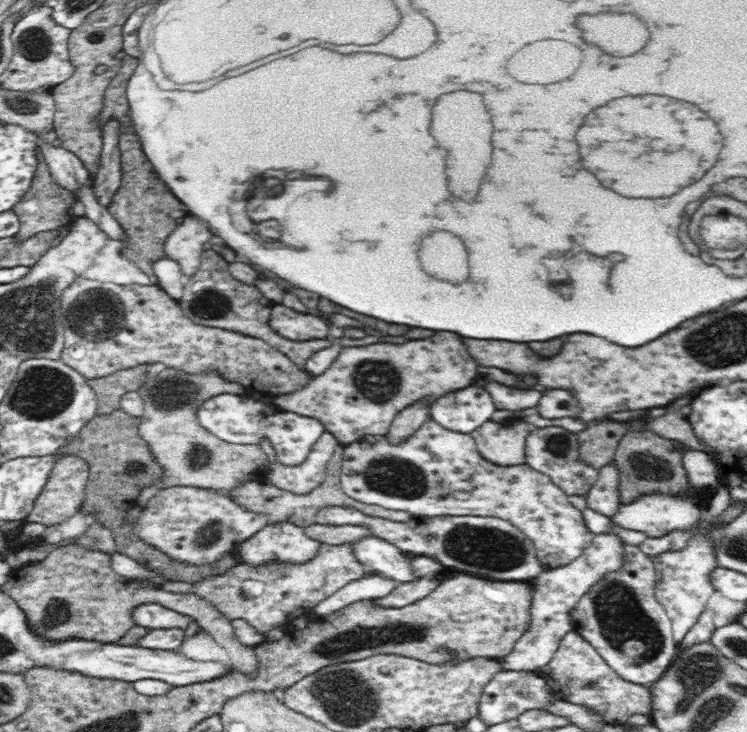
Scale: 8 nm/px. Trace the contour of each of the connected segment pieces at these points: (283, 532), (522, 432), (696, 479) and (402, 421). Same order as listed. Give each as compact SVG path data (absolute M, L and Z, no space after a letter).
M282 522L280 526L266 526L254 538L240 544L234 552L238 564L304 564L316 558L322 542L306 536L302 526Z
M486 422L472 432L480 456L498 466L526 464L526 440L534 430L530 422Z
M686 450L684 452L684 474L690 480L690 486L694 492L698 492L700 488L712 486L716 482L716 474L718 474L718 464L716 460L706 454L706 452L694 452L694 450Z
M420 400L418 404L408 406L406 410L402 410L396 420L392 422L388 434L384 434L384 438L390 444L400 444L404 440L408 440L414 432L418 432L418 428L430 418L430 410L428 404L424 400Z

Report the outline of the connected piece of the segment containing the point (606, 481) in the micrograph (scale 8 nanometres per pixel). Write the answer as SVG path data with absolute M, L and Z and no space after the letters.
M614 458L610 464L600 468L600 476L594 488L588 492L588 510L612 518L618 512L618 508L624 504L618 492L620 484L622 484L622 472L620 464Z

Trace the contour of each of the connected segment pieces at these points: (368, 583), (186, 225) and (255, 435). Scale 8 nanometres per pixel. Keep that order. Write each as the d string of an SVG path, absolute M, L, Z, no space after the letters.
M366 576L360 580L354 580L350 584L346 584L344 588L340 588L336 594L332 594L328 600L316 604L316 608L312 608L312 612L318 618L326 618L342 608L346 608L348 604L360 602L360 600L378 600L388 596L394 588L398 586L396 580L386 580L384 576Z
M188 214L186 220L172 232L172 236L168 236L164 244L164 254L176 264L186 260L202 260L204 244L210 242L212 236L214 234L210 234L210 226L206 226L206 222Z
M216 394L206 398L202 404L194 404L196 418L200 424L210 430L214 436L218 436L224 444L262 444L264 438L268 438L270 446L274 448L274 460L282 466L300 466L300 462L306 460L308 452L312 452L312 446L320 440L320 436L326 432L324 424L320 420L298 416L296 412L284 412L272 404L264 404L262 400L254 398L242 398L238 394Z

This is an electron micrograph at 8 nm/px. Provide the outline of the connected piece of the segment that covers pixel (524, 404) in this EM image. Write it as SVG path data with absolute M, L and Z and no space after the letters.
M490 382L486 390L490 392L498 410L510 410L510 412L536 408L540 404L540 398L544 396L544 392L540 390L522 390L522 392L510 390L508 386L502 386L500 382Z

